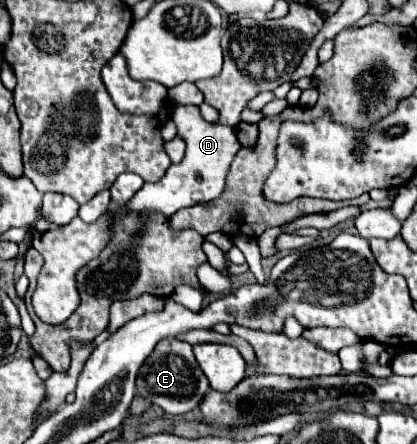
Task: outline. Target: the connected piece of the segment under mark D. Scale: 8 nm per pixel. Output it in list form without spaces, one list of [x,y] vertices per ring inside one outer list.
[[[174,104],[170,118],[178,126],[178,134],[182,134],[182,140],[186,142],[186,156],[180,164],[170,164],[164,178],[160,178],[158,182],[146,182],[140,192],[136,192],[134,198],[130,198],[128,204],[122,206],[122,210],[126,212],[162,212],[166,218],[170,218],[180,208],[204,204],[218,198],[224,190],[224,178],[230,168],[230,162],[234,154],[242,148],[234,128],[216,122],[206,122],[200,114],[200,108],[194,104]]]

